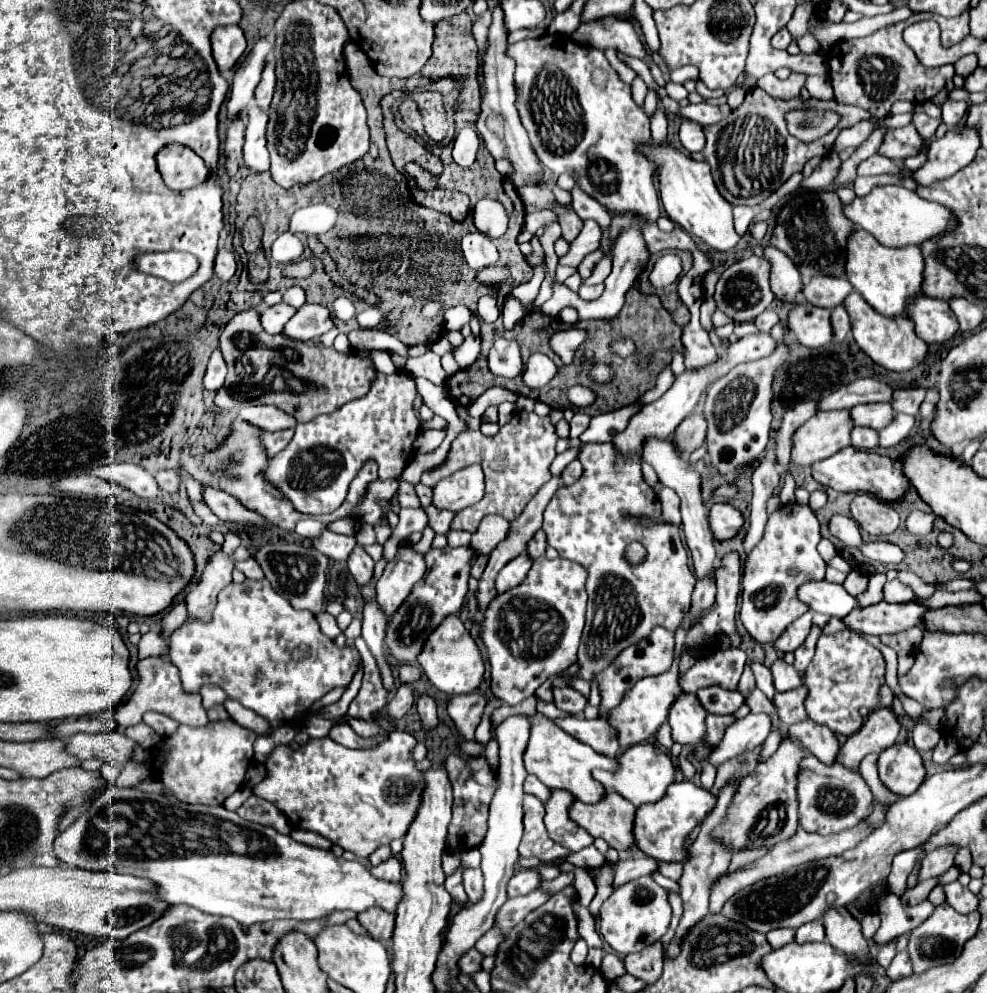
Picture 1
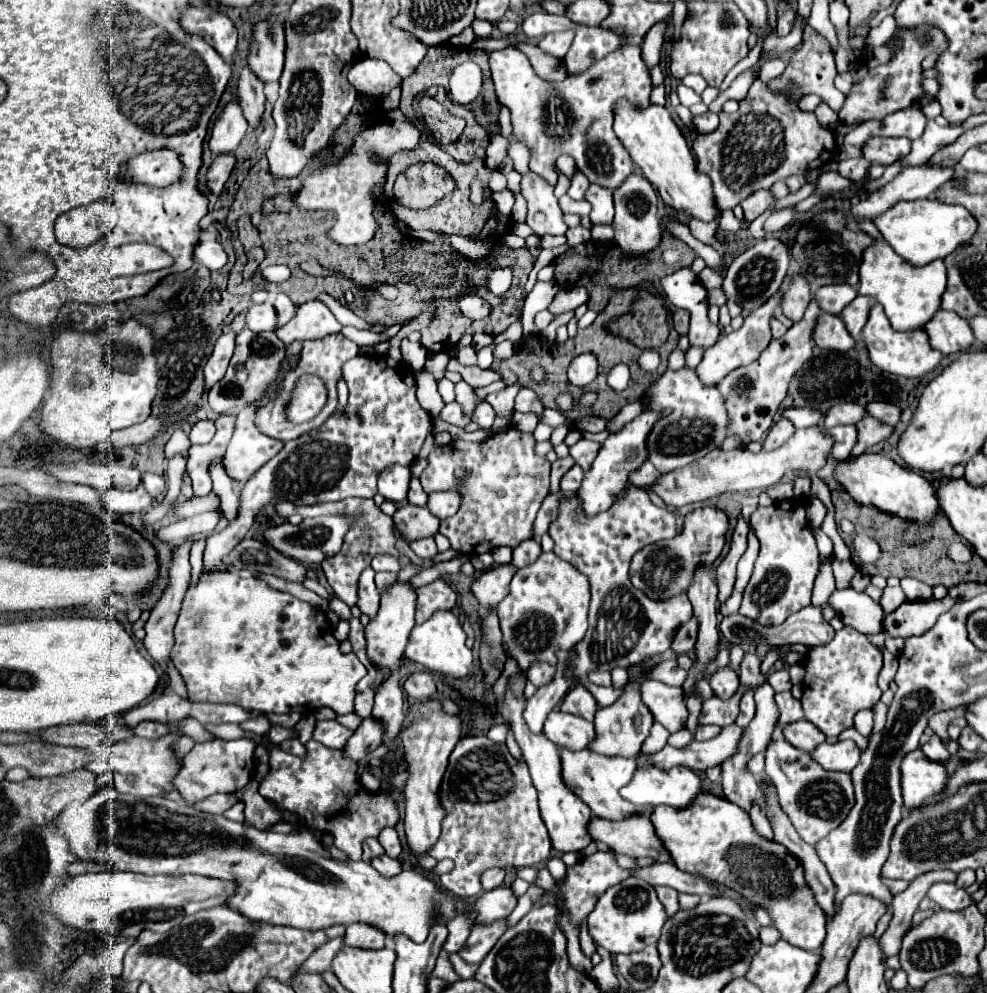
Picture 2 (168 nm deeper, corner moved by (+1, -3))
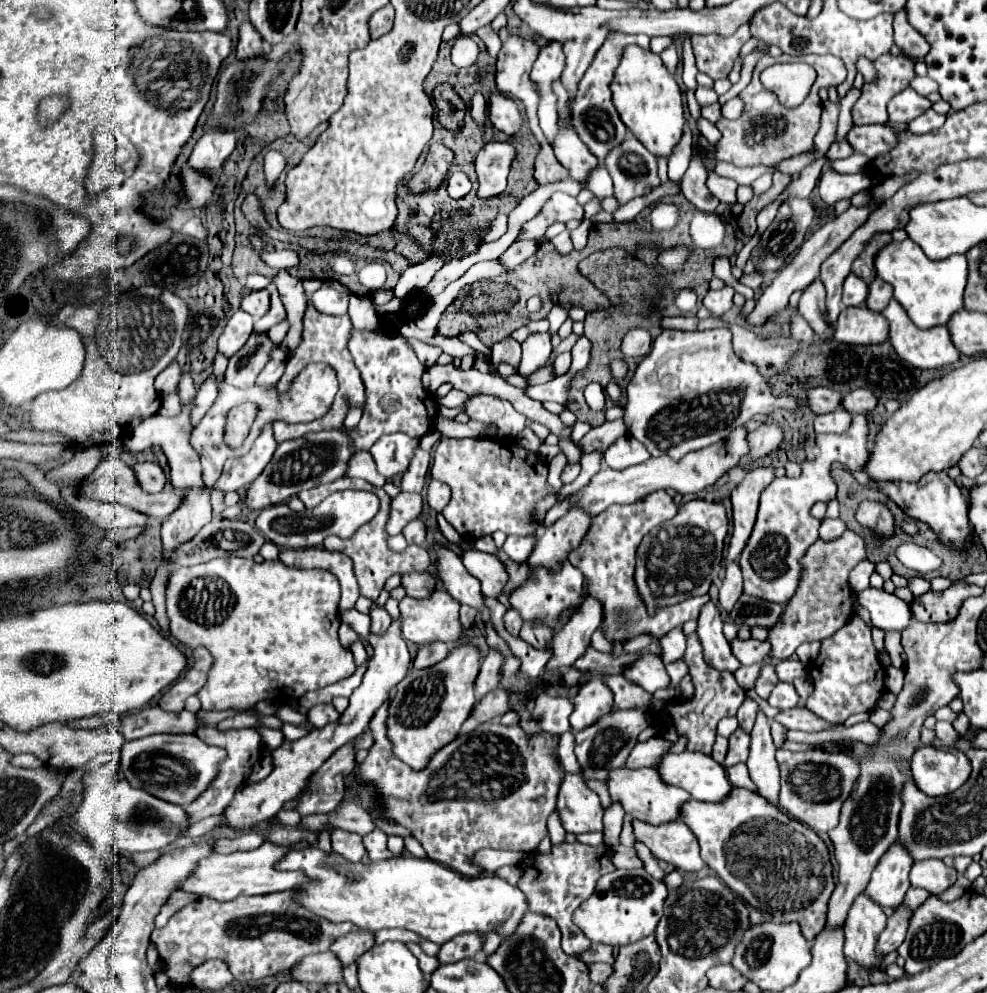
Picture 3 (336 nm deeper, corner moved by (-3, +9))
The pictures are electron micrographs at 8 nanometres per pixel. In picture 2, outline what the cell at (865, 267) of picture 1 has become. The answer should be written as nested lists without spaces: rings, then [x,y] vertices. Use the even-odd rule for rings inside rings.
[[[874,240],[862,254],[858,294],[876,298],[884,306],[890,324],[900,332],[922,328],[932,314],[936,314],[944,286],[946,276],[942,260],[932,260],[924,266],[912,266],[910,262],[904,262],[904,258],[896,256],[896,252],[884,240]]]

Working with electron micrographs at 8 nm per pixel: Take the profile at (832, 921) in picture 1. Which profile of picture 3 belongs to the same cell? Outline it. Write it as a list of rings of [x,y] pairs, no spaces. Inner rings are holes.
[[[758,710],[756,724],[750,732],[752,744],[750,744],[750,756],[748,756],[748,770],[752,782],[758,786],[758,792],[768,798],[768,802],[778,804],[778,792],[780,792],[780,772],[778,764],[774,760],[776,746],[770,736],[770,720],[762,710]]]

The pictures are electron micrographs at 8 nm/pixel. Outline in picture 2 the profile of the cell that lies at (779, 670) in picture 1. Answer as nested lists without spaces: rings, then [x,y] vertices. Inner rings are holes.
[[[782,668],[782,670],[774,670],[766,676],[768,684],[774,688],[774,692],[786,692],[792,688],[792,682],[790,682],[790,676],[788,676],[788,670]]]

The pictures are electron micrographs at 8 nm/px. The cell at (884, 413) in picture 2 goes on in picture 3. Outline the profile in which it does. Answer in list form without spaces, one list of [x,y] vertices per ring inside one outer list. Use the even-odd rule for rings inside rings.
[[[852,390],[842,398],[842,408],[850,414],[866,414],[872,412],[878,404],[878,398],[868,390]]]

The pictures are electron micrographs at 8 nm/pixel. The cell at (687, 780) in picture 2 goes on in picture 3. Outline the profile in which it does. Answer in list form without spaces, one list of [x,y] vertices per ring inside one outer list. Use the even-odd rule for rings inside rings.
[[[702,752],[666,754],[660,764],[660,776],[664,782],[688,790],[700,802],[724,802],[734,790],[722,764]]]

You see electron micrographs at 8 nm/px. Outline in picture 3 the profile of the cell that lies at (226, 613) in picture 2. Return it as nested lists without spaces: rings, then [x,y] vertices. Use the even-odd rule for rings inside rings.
[[[232,556],[232,558],[214,558],[210,562],[188,566],[188,568],[178,568],[176,572],[172,572],[170,578],[168,578],[168,584],[166,584],[166,614],[170,618],[170,632],[172,632],[174,638],[178,638],[180,642],[184,642],[190,648],[206,646],[214,656],[212,670],[208,672],[208,682],[206,682],[204,690],[200,690],[200,694],[198,694],[198,698],[202,702],[202,710],[206,710],[206,712],[210,712],[210,710],[238,710],[238,712],[244,712],[248,708],[254,708],[258,700],[268,698],[268,694],[274,688],[302,684],[302,688],[306,688],[306,690],[320,690],[324,686],[336,684],[336,682],[352,676],[354,670],[356,670],[352,652],[344,650],[338,642],[338,628],[340,628],[338,602],[340,602],[340,584],[338,584],[338,578],[332,572],[320,570],[320,568],[290,568],[282,560],[254,562],[254,560],[248,560],[248,558]]]

